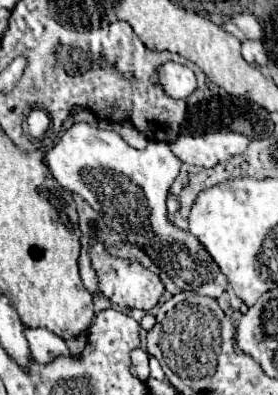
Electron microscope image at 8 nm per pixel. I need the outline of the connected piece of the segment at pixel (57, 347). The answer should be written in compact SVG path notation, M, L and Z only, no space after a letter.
M37 327L37 329L25 329L25 339L29 343L29 349L31 349L31 355L37 363L51 363L51 359L55 359L55 355L71 355L65 341L43 329L43 327Z

